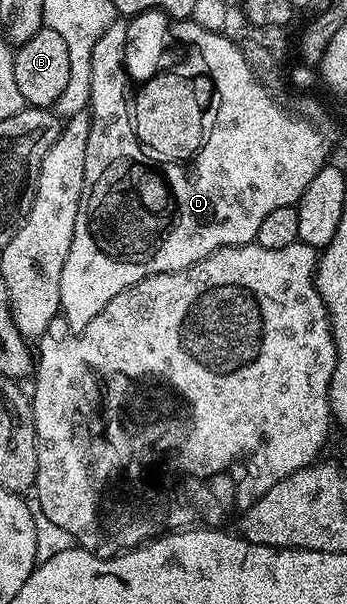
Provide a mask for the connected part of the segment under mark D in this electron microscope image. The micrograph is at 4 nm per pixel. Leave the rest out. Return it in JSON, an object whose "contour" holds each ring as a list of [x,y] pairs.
{"contour":[[[124,20],[113,21],[111,27],[107,27],[107,31],[103,31],[103,35],[95,43],[91,55],[91,95],[89,96],[88,110],[93,114],[93,118],[91,119],[91,135],[87,135],[83,195],[79,203],[79,215],[75,219],[75,235],[71,239],[71,251],[67,253],[67,263],[63,265],[63,279],[59,285],[61,292],[60,316],[64,317],[69,328],[74,331],[87,327],[87,323],[91,323],[91,319],[95,319],[95,315],[99,315],[99,311],[103,311],[103,307],[107,307],[107,303],[111,303],[111,299],[115,299],[115,295],[119,295],[119,291],[123,291],[151,275],[186,269],[203,259],[207,259],[207,255],[220,249],[256,242],[257,232],[263,219],[267,219],[267,215],[271,215],[271,211],[275,211],[279,207],[296,205],[297,200],[303,195],[303,191],[307,191],[307,183],[311,183],[311,179],[315,179],[315,175],[319,175],[319,171],[327,163],[327,160],[322,156],[320,137],[317,137],[317,133],[314,133],[307,125],[301,124],[300,120],[292,120],[281,105],[279,107],[273,102],[274,94],[266,89],[259,78],[253,74],[247,59],[241,54],[238,42],[232,36],[224,33],[212,33],[195,23],[190,24],[189,29],[190,42],[188,44],[192,48],[203,51],[209,49],[209,45],[213,45],[214,39],[217,41],[217,61],[209,61],[209,69],[213,69],[213,77],[217,77],[217,85],[221,85],[221,149],[205,149],[205,153],[201,153],[201,161],[197,161],[197,165],[193,165],[193,169],[169,169],[169,165],[153,165],[153,161],[149,161],[149,157],[141,157],[141,149],[137,149],[137,145],[133,145],[133,133],[129,133],[129,123],[121,121],[121,113],[117,113],[117,109],[125,109],[125,105],[121,105],[121,73],[117,73],[117,61],[121,61],[121,44],[125,41],[125,28],[126,22]]]}

